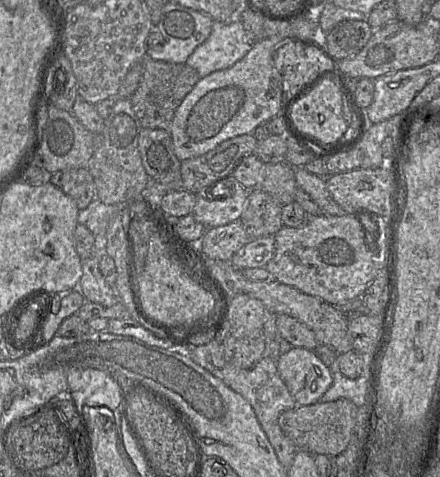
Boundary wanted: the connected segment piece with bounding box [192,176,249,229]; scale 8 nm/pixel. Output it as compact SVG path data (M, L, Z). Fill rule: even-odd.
M233 176L231 178L224 178L228 180L226 186L220 188L221 190L229 190L222 192L217 189L217 194L212 196L215 199L223 199L224 194L230 193L227 199L223 200L209 200L207 199L211 187L203 194L197 194L197 201L192 211L195 220L203 224L207 229L215 228L230 224L240 219L245 207L248 190L244 188Z

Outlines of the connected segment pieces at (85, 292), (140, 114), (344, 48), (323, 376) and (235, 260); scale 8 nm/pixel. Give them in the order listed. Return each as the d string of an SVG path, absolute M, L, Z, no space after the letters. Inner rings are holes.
M104 235L104 238L97 238L93 254L82 260L82 276L78 289L86 301L109 307L119 302L119 296L114 286L110 286L100 272L99 262L105 254Z
M148 55L143 58L142 63L142 78L130 98L132 109L142 128L162 129L170 133L175 111L201 78L195 69L185 63L158 61Z
M343 20L327 32L323 49L336 61L352 58L363 49L373 32L366 20Z
M292 347L276 360L280 378L298 406L319 402L332 384L332 371L314 353Z
M264 236L250 241L231 258L230 263L237 269L265 268L275 251L274 236Z

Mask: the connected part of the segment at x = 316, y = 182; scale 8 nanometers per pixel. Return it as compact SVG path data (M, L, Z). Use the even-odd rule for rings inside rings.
M303 167L295 168L294 176L297 187L312 198L319 207L321 214L330 216L343 216L346 214L331 197L326 186L325 177L311 174Z

